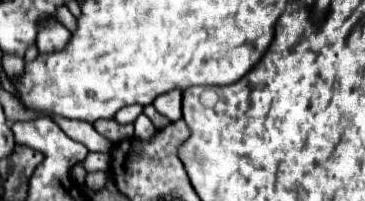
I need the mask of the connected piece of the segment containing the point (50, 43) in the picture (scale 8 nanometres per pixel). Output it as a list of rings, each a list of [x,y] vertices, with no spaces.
[[[41,22],[39,24],[39,32],[37,32],[37,46],[39,52],[53,52],[53,50],[61,50],[67,42],[71,32],[61,24],[61,22]]]

